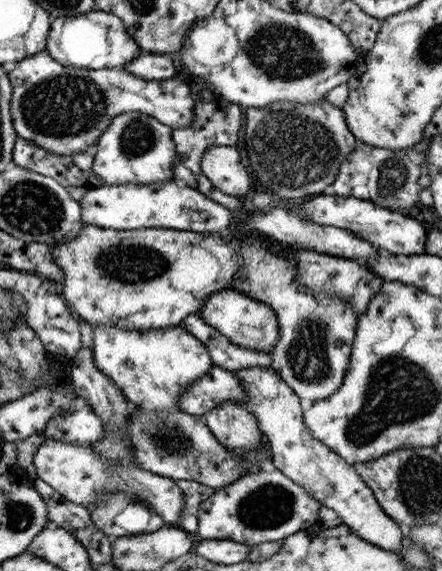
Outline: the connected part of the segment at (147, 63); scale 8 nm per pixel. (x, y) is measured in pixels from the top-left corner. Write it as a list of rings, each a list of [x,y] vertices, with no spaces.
[[[141,53],[126,63],[124,70],[144,80],[161,80],[175,75],[172,60],[163,54]]]

